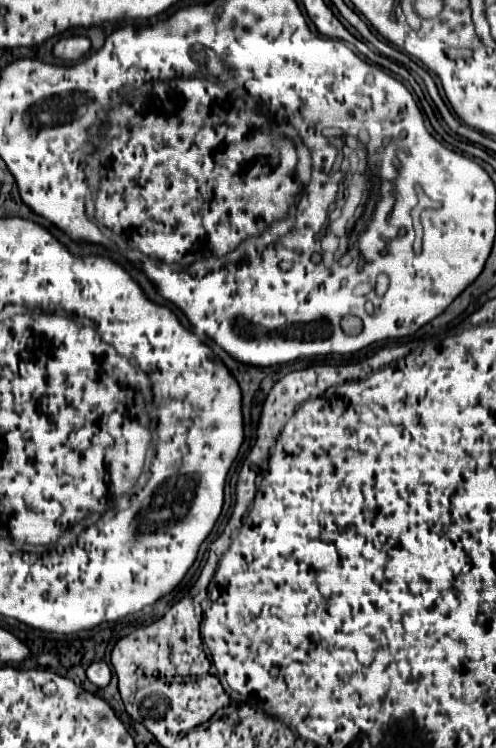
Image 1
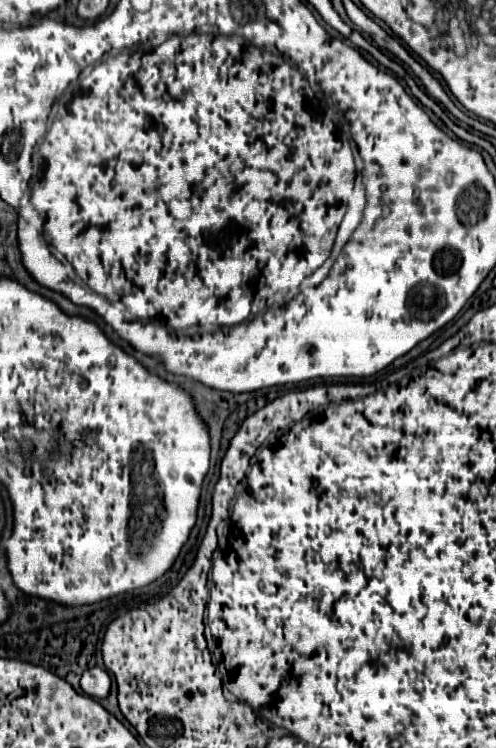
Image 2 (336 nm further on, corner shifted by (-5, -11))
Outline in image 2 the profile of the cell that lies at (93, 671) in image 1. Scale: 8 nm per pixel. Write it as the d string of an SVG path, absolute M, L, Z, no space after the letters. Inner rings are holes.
M96 666L96 668L90 668L82 674L80 686L92 698L106 698L110 692L110 676L106 670Z

